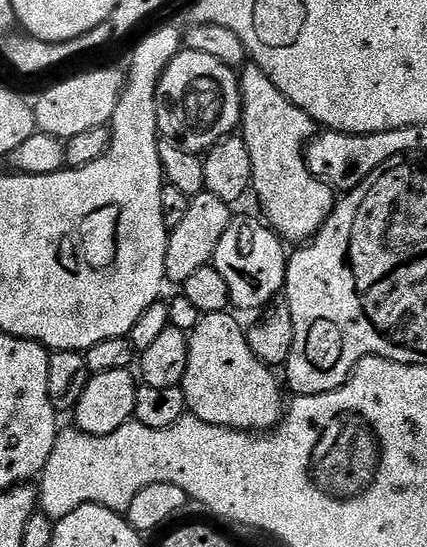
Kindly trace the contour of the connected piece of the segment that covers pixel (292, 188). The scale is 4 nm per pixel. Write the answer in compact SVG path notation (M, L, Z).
M248 65L239 72L240 126L246 149L250 149L252 186L260 198L263 218L273 231L289 244L300 245L311 240L331 217L334 192L308 172L306 148L317 134L318 124L298 105L281 93L278 85L266 77L264 70Z

